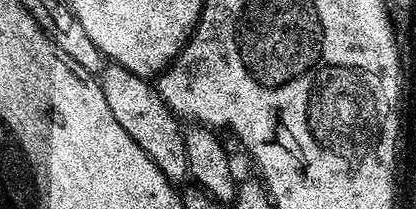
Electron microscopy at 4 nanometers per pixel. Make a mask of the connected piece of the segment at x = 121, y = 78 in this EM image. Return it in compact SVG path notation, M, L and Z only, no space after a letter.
M116 64L108 66L100 73L99 81L107 106L114 113L119 126L131 136L170 182L180 184L184 178L188 179L189 157L185 151L187 139L181 134L181 124L177 116L171 114L165 102L158 96L156 87L145 83L148 81L142 75L133 74Z

